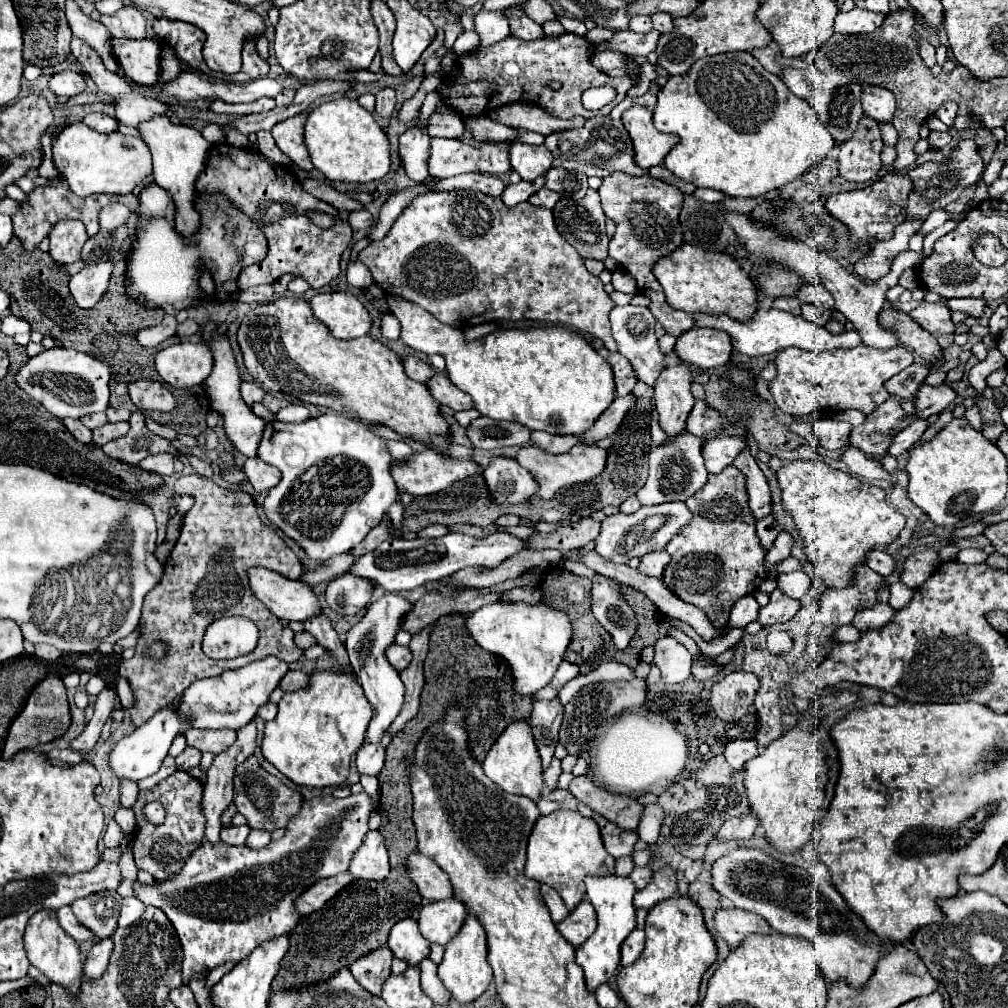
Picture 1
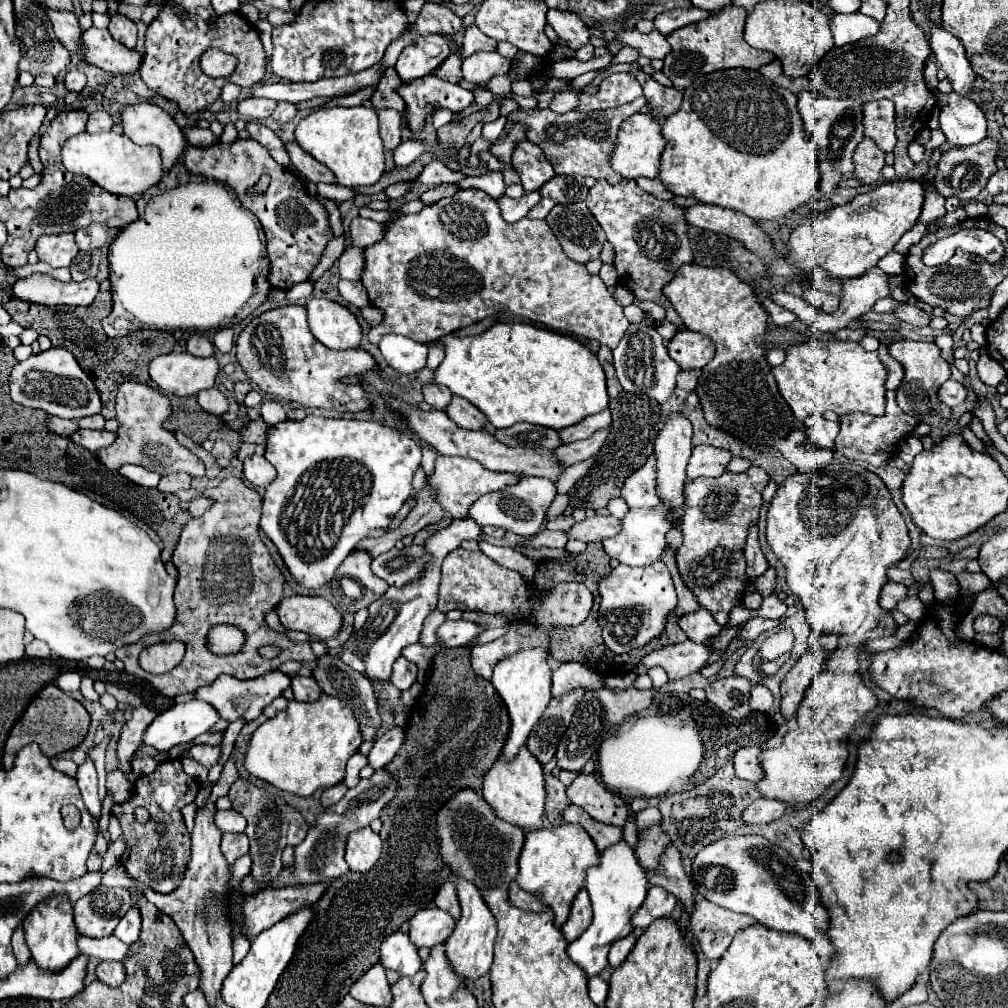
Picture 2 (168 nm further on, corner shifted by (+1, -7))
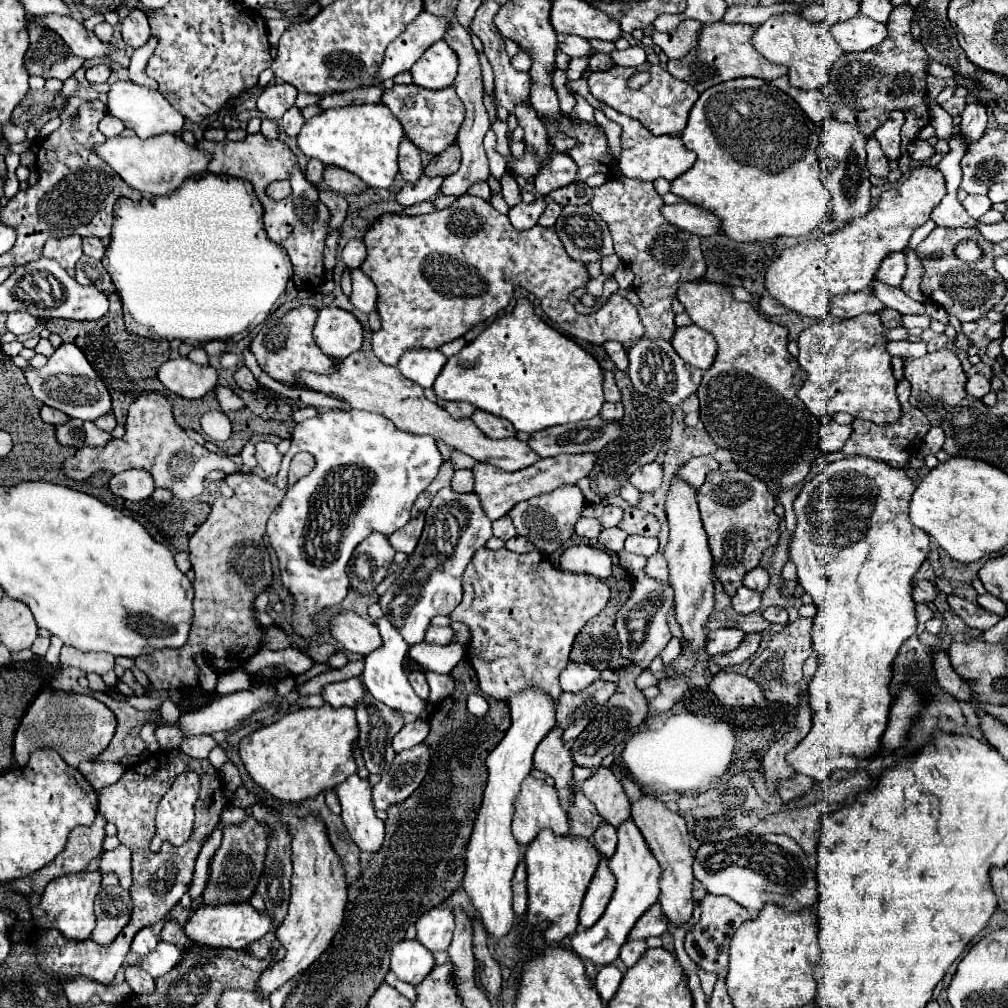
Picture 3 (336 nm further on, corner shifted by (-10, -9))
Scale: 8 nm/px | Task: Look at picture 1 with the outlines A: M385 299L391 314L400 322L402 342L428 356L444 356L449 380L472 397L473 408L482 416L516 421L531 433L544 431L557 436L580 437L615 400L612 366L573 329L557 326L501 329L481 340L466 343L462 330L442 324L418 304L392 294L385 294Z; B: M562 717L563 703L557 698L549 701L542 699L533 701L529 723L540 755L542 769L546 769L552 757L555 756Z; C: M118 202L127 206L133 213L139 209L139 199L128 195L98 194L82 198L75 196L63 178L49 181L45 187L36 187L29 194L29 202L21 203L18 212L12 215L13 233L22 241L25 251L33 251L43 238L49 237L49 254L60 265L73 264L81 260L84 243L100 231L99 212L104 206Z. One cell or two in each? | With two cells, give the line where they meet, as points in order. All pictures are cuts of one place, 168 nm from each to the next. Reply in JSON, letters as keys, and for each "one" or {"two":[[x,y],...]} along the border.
{"A":"one","B":"one","C":{"two":[[49,236],[49,232],[58,221],[77,219],[85,227],[86,234],[89,237]]}}

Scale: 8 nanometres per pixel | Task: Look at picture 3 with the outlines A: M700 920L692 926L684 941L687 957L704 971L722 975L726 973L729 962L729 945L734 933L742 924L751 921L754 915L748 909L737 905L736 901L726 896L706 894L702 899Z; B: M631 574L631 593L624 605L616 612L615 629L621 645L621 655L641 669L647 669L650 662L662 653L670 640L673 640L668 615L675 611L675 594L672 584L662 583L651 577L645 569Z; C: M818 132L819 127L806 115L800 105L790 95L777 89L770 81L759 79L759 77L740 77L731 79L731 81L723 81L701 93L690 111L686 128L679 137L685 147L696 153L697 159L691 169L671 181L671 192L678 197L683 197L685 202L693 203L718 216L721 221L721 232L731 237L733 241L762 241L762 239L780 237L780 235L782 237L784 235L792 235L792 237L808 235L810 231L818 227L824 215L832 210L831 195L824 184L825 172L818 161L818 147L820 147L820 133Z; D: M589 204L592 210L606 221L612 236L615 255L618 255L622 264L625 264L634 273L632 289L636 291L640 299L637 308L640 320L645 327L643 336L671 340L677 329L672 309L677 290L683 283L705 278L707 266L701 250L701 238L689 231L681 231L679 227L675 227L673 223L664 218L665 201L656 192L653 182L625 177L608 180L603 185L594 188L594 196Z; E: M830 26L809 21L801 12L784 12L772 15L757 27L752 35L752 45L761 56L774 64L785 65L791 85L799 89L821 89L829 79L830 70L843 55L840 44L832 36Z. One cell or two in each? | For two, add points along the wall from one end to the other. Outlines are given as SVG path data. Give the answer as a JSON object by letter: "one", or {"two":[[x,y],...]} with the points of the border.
{"A":"one","B":"one","C":"one","D":"one","E":"one"}

